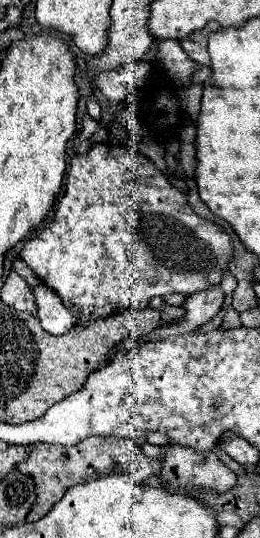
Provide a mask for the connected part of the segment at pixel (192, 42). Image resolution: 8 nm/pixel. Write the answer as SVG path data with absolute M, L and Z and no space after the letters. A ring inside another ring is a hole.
M210 22L206 28L192 32L186 40L180 42L180 46L188 52L188 56L192 60L196 60L202 66L208 66L210 64L210 56L208 56L208 50L206 50L206 42L208 42L208 34L216 32L216 30L220 30L220 26Z

